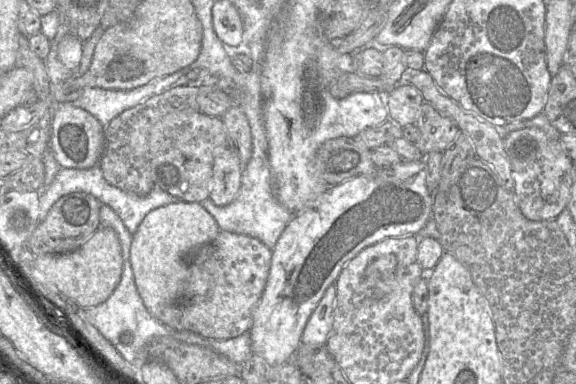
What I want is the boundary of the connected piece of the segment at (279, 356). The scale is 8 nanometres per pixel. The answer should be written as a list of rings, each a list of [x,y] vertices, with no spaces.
[[[422,159],[413,162],[401,161],[390,167],[378,168],[378,171],[374,175],[356,176],[340,183],[339,185],[330,187],[305,208],[296,213],[293,213],[293,217],[279,237],[272,251],[271,265],[267,282],[260,301],[253,313],[253,322],[249,330],[249,334],[251,337],[252,351],[254,354],[257,354],[265,359],[270,366],[277,366],[289,360],[293,360],[296,354],[296,350],[301,343],[301,335],[309,317],[318,305],[319,301],[324,296],[325,291],[335,283],[344,266],[355,256],[357,256],[357,254],[359,254],[363,249],[369,246],[372,246],[387,238],[414,236],[425,226],[427,221],[432,217],[433,208],[433,194],[431,194],[427,188],[426,177],[427,167],[425,160]]]

